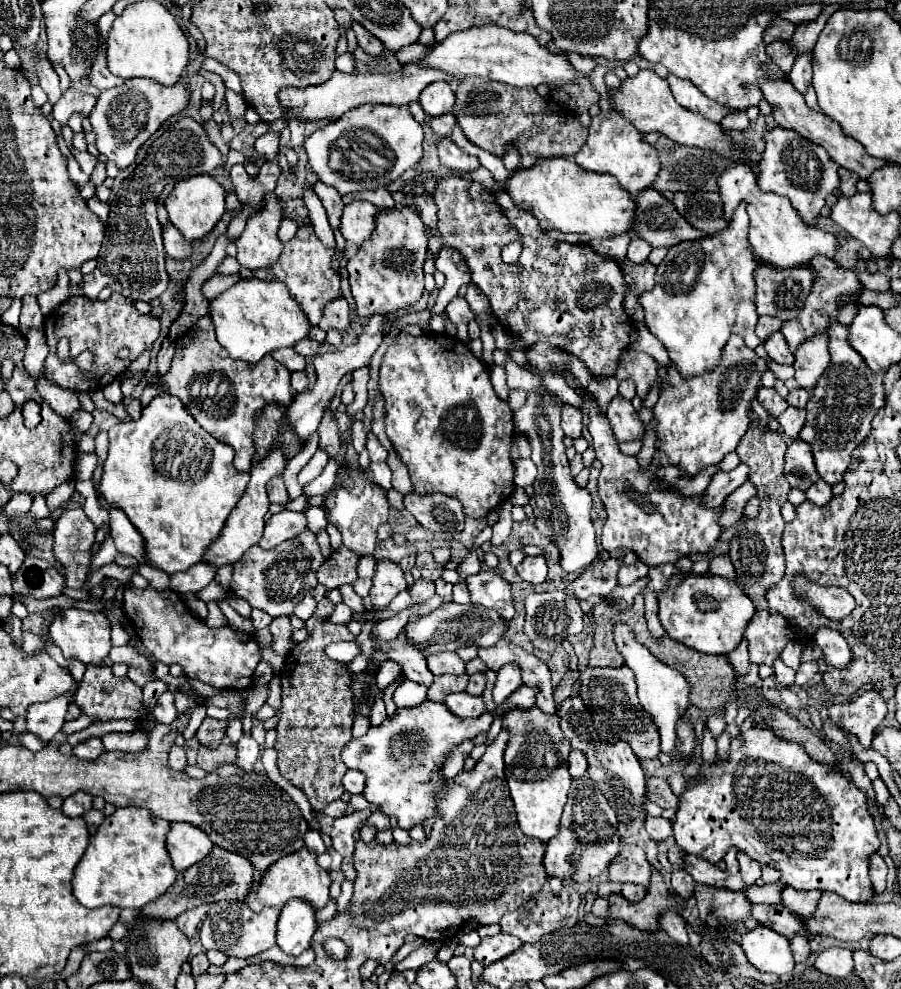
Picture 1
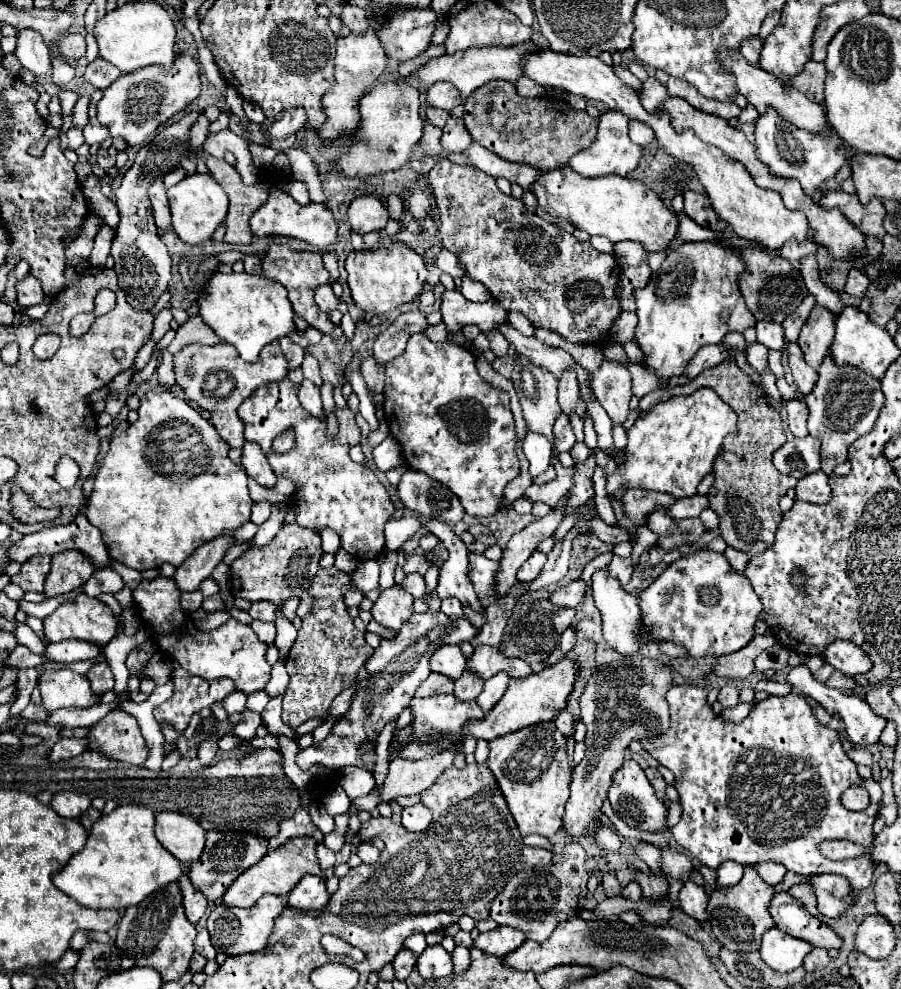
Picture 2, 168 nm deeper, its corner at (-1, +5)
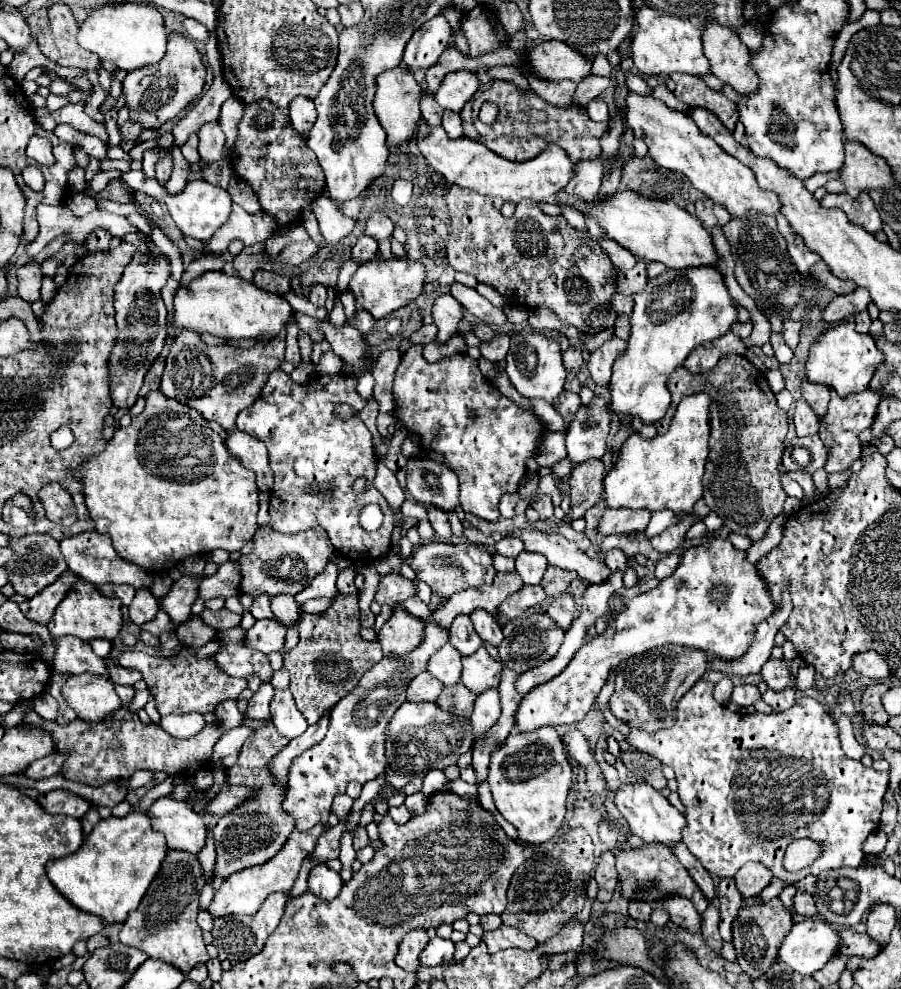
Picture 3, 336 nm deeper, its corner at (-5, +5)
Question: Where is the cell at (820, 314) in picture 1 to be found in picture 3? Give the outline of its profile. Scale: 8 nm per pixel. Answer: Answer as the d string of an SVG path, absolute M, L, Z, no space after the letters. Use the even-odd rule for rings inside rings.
M786 320L784 328L782 328L782 336L784 336L784 340L786 340L786 344L788 344L790 348L796 348L796 344L798 344L798 334L800 334L800 328L802 328L802 324L800 324L800 322Z

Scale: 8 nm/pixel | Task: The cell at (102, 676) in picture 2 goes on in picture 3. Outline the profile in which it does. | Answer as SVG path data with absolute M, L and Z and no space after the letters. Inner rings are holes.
M74 636L56 637L56 658L54 658L54 670L60 674L96 674L96 676L108 676L108 666L104 658L98 658L87 642Z

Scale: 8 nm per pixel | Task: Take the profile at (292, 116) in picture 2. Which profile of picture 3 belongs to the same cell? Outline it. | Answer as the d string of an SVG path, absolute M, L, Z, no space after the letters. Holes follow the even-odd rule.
M296 96L290 102L290 122L296 132L306 134L310 132L310 124L314 124L314 102L306 96Z

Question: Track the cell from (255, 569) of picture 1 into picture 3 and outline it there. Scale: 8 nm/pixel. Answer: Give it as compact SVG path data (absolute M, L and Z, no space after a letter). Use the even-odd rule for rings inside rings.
M262 526L254 534L254 550L248 556L240 558L240 592L244 594L288 594L294 596L296 592L304 590L316 574L324 570L330 556L334 552L334 546L330 544L326 532L322 528L312 528L300 534L282 534L274 528Z

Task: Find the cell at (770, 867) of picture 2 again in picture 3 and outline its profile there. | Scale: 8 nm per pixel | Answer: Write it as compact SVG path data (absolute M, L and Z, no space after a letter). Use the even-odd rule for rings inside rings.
M750 862L750 864L744 864L734 878L736 878L740 894L744 898L754 898L770 884L772 872L770 872L770 868L758 864L758 862Z

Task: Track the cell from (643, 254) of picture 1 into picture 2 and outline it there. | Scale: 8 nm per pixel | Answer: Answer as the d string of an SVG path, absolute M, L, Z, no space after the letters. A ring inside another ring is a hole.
M618 242L614 244L614 258L624 266L638 266L646 260L646 252L640 244L634 242Z

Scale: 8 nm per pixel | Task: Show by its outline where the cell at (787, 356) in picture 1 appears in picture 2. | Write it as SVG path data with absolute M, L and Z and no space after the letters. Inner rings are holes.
M788 342L786 348L788 348L788 354L790 354L788 358L790 358L790 370L792 370L794 384L796 384L798 392L806 396L806 394L810 394L814 390L814 384L818 380L818 372L804 362L802 350L800 350L800 346L796 342Z

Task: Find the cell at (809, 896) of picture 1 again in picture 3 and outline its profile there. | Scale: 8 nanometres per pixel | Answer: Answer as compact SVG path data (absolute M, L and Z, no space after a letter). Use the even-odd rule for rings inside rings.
M798 890L796 896L794 896L794 908L802 916L814 916L814 914L818 914L814 898L808 892L802 892L802 890Z

